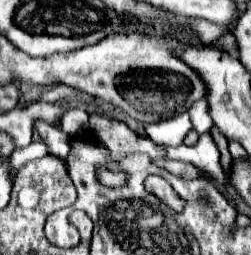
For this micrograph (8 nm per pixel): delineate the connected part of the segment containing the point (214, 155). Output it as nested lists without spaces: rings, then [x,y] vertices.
[[[209,132],[201,134],[196,145],[178,148],[166,148],[170,158],[178,158],[198,166],[204,173],[210,175],[217,185],[224,185],[226,178],[220,164],[220,153]]]

